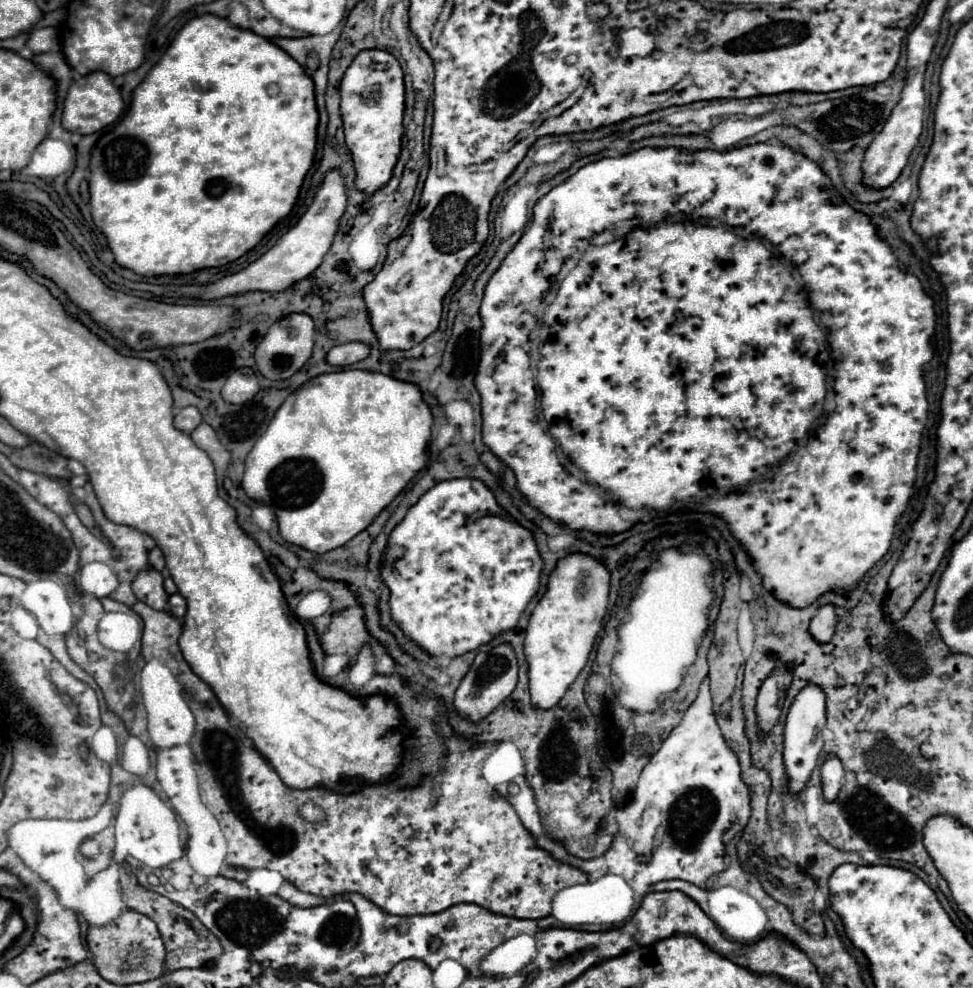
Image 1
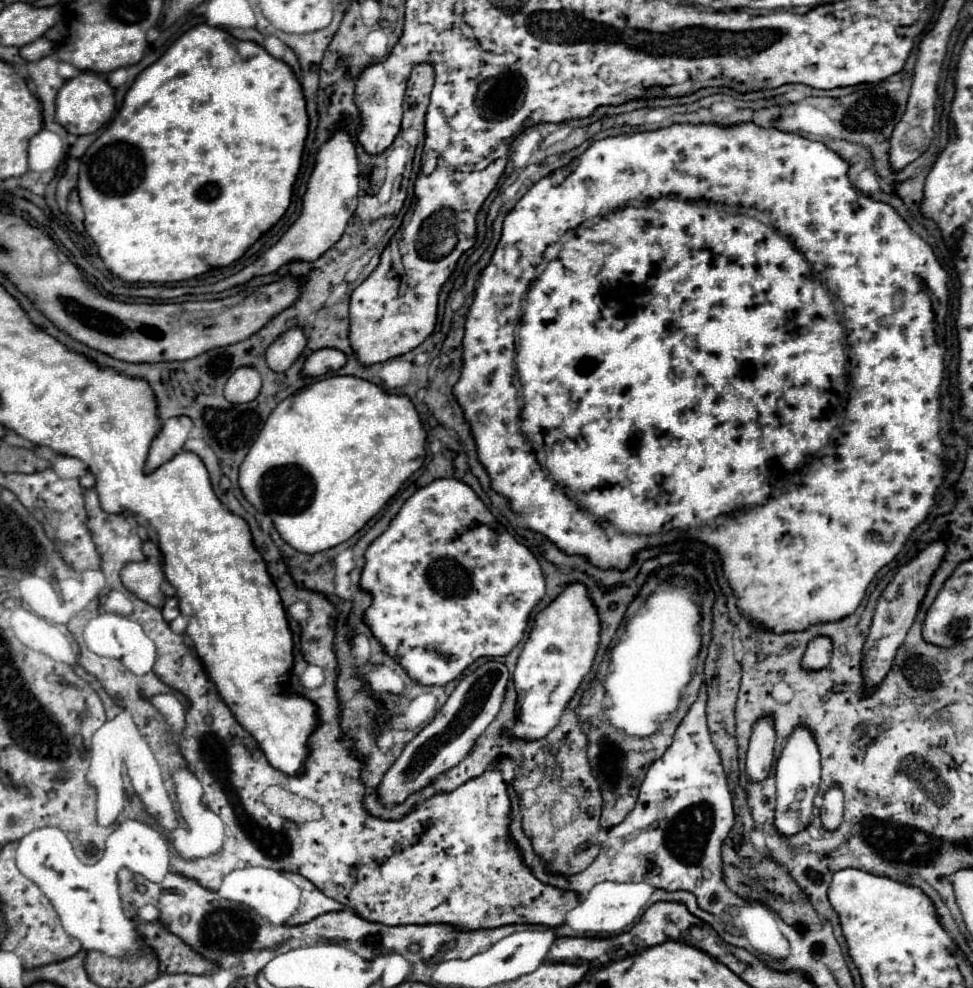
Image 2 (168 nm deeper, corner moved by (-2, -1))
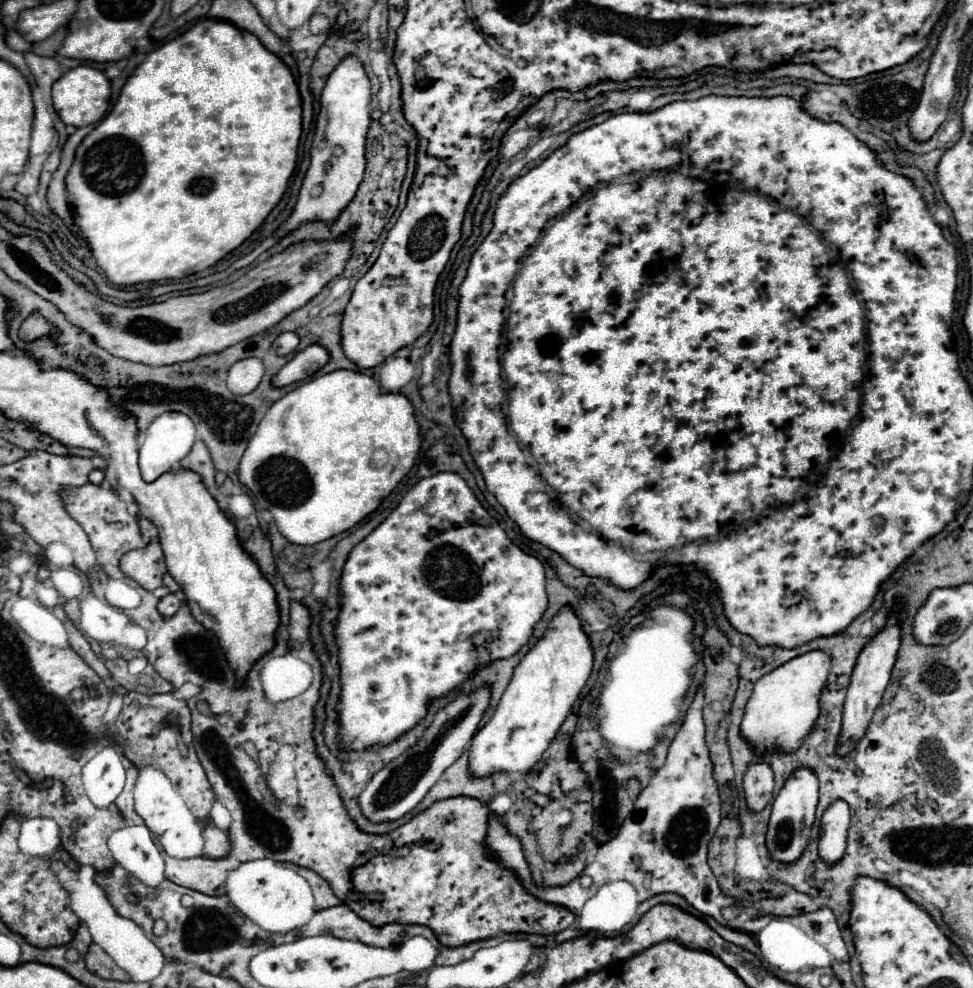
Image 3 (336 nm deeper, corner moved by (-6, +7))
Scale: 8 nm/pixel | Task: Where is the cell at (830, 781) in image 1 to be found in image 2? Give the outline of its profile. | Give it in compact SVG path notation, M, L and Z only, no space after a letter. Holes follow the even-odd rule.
M835 786L823 796L823 806L821 806L821 822L825 830L837 830L843 822L843 792Z

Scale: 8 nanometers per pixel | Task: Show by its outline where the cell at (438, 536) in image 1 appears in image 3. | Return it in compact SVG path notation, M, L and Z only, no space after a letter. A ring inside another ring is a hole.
M439 472L439 476L429 476L419 480L413 490L409 490L399 506L365 538L361 540L355 550L349 554L343 578L341 578L341 614L337 620L337 642L339 642L339 664L341 664L341 702L337 706L341 718L341 740L347 744L349 750L363 750L371 744L389 744L397 740L403 732L413 728L425 714L427 702L431 698L441 698L457 688L463 680L467 680L477 668L487 666L497 658L513 656L523 644L527 644L533 626L539 622L547 608L547 592L545 592L545 570L543 564L535 558L525 554L519 546L515 546L505 530L495 522L495 518L479 504L473 490L467 482L455 472ZM433 516L479 516L479 522L469 526L451 526L451 528L437 528Z

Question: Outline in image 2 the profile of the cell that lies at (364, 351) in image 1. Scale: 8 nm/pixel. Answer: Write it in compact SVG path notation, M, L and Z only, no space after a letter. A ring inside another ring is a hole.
M323 348L323 350L313 352L305 360L305 364L301 368L301 376L317 378L327 372L337 372L341 366L345 366L345 354L335 348Z

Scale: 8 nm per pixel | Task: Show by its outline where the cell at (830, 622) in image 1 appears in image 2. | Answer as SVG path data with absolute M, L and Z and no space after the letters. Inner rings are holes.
M821 636L821 638L815 638L809 642L809 646L803 654L801 666L807 672L815 672L815 670L825 668L829 664L829 660L831 660L831 640Z

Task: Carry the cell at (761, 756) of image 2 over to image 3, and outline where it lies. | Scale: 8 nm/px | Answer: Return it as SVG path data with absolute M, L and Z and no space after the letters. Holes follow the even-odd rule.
M755 762L747 768L743 778L747 806L755 812L763 810L773 794L773 770L765 762Z

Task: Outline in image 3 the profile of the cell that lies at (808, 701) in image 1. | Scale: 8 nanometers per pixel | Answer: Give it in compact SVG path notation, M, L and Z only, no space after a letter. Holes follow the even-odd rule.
M809 766L795 768L793 774L785 780L785 786L777 794L777 798L773 800L773 812L767 830L767 848L775 860L793 862L805 850L815 820L817 798L819 798L819 780L815 770Z

